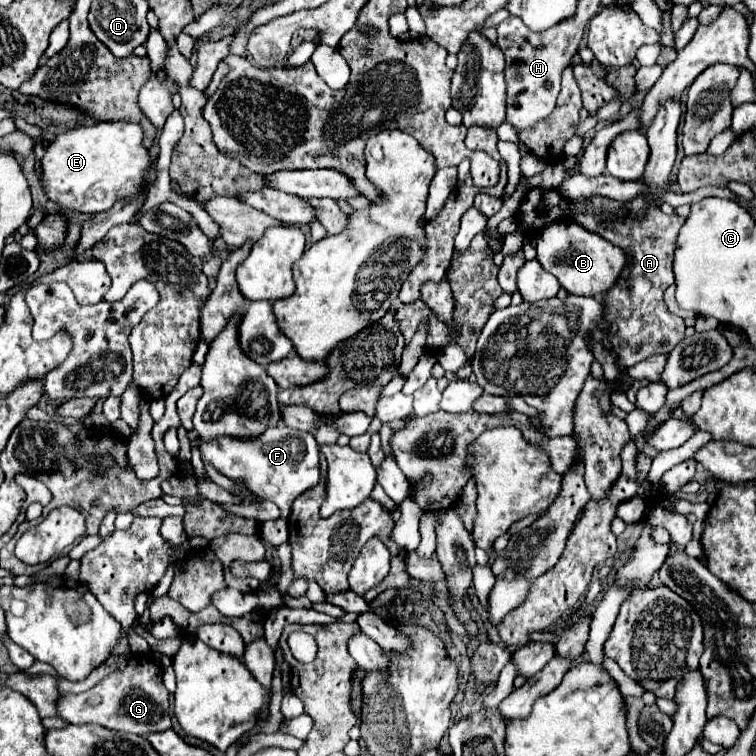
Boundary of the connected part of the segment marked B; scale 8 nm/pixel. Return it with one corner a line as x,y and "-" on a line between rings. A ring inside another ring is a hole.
558,219
558,223
542,227
542,231
536,231
536,241
538,261
572,295
602,297
616,283
622,267
626,265
626,253
620,247
610,245
598,233
586,231
572,219

